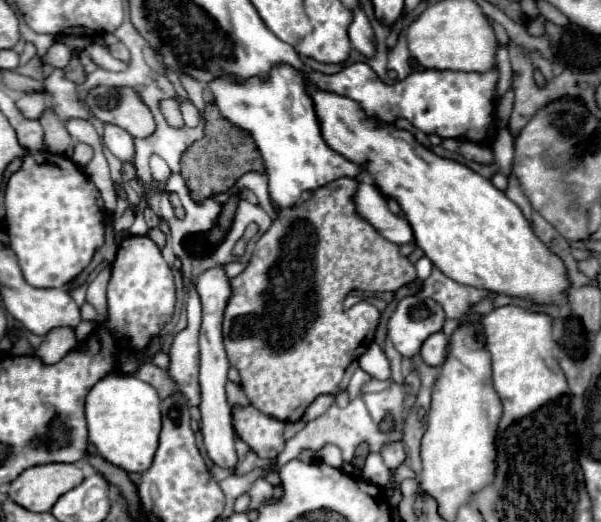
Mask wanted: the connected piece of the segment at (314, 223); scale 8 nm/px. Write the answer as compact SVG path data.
M338 178L338 180L330 182L330 184L314 190L314 194L312 194L312 198L308 202L298 204L294 208L282 210L278 214L278 218L272 222L272 226L268 228L268 232L258 240L258 244L256 244L256 248L252 252L252 258L250 258L246 270L232 280L232 298L230 298L228 306L226 306L226 312L224 312L224 346L226 346L226 354L228 354L228 360L230 360L230 366L234 366L240 372L242 388L244 388L244 392L248 392L250 404L254 404L264 414L274 416L274 418L278 418L282 422L296 422L296 420L300 420L304 416L306 408L320 394L338 394L338 404L342 408L348 406L348 402L350 402L348 392L340 390L342 376L344 376L346 368L350 366L350 362L358 360L368 350L368 346L372 344L374 332L376 332L376 326L378 326L378 318L380 318L380 312L372 304L366 304L366 302L356 304L350 310L342 312L342 302L348 296L348 292L352 292L352 290L396 292L398 288L402 288L404 284L410 284L416 278L416 268L414 268L414 264L406 256L400 254L400 246L394 244L394 242L388 242L382 236L378 236L378 232L374 232L374 228L370 224L366 224L366 220L362 220L354 212L352 196L356 192L356 186L358 186L358 182L354 178Z

